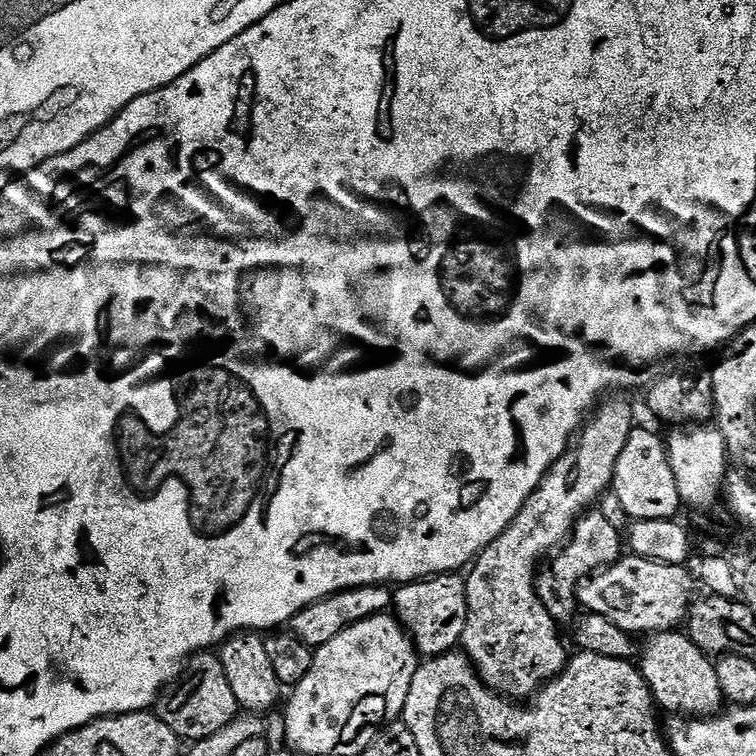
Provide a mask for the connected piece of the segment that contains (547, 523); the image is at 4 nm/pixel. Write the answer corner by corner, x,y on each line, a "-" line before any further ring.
620,398
605,399
591,413
590,419
571,441
568,451
558,458
552,471
534,490
534,494
530,494
522,510
518,510
514,522
510,522
508,529
476,557
467,573
463,655
472,661
476,675
487,688
499,690
513,702
524,702
535,697
549,680
555,680
564,671
564,665
570,659
569,653
564,653
564,644
560,641
561,629
554,622
554,618
550,618
546,606
542,606
538,598
536,578
541,565
571,537
576,521
585,512
595,509
599,505
600,497
612,487
614,466
634,427
631,406
624,400
616,399

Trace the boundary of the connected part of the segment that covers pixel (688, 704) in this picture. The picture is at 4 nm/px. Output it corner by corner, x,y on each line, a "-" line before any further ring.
683,631
657,632
648,640
649,644
643,646
638,656
638,670
643,674
652,691
652,699
665,713
679,714
689,718
707,718
715,716
721,711
725,703
722,686
718,686
718,674
713,657
707,656

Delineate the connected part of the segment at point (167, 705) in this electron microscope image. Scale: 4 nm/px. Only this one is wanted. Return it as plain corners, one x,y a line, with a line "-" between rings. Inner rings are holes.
205,650
188,657
175,683
160,693
154,711
181,741
195,742
218,734
222,726
230,726
242,709
238,698
234,698
234,690
230,690
230,681
226,679
226,670
222,670
219,655

